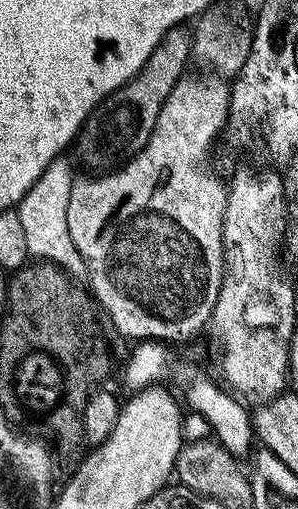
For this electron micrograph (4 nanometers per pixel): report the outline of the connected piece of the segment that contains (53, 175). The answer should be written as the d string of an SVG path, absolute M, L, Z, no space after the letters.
M59 157L44 170L39 181L31 187L17 206L20 217L20 225L23 227L24 240L27 241L29 255L39 261L51 262L66 272L81 277L86 274L86 269L79 251L71 239L67 226L67 207L69 207L69 195L75 173L70 165Z

